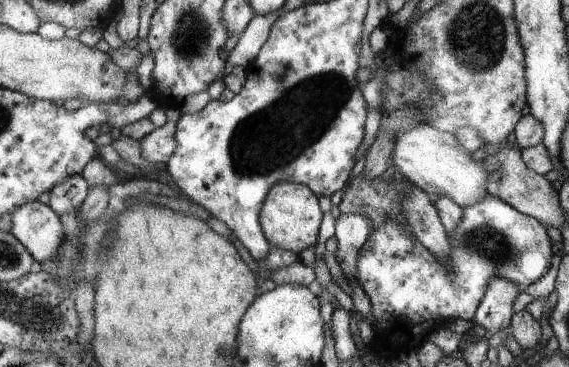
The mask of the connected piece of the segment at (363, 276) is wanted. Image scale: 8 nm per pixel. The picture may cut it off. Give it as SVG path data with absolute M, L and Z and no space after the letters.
M493 192L483 196L479 204L465 206L462 210L463 218L450 236L454 255L445 260L437 260L426 245L418 241L413 234L408 233L407 229L404 229L402 224L397 224L395 220L387 220L387 224L379 226L369 235L357 256L355 279L368 294L373 306L371 314L375 323L373 324L375 337L381 336L381 333L389 328L409 326L409 322L419 324L421 334L427 334L429 324L425 322L431 322L439 329L439 326L445 327L445 324L453 318L472 321L479 303L486 295L487 287L494 278L511 280L513 284L519 286L521 292L524 292L527 286L537 282L537 278L549 272L553 252L551 252L551 240L542 221L520 213L518 209L495 196Z

